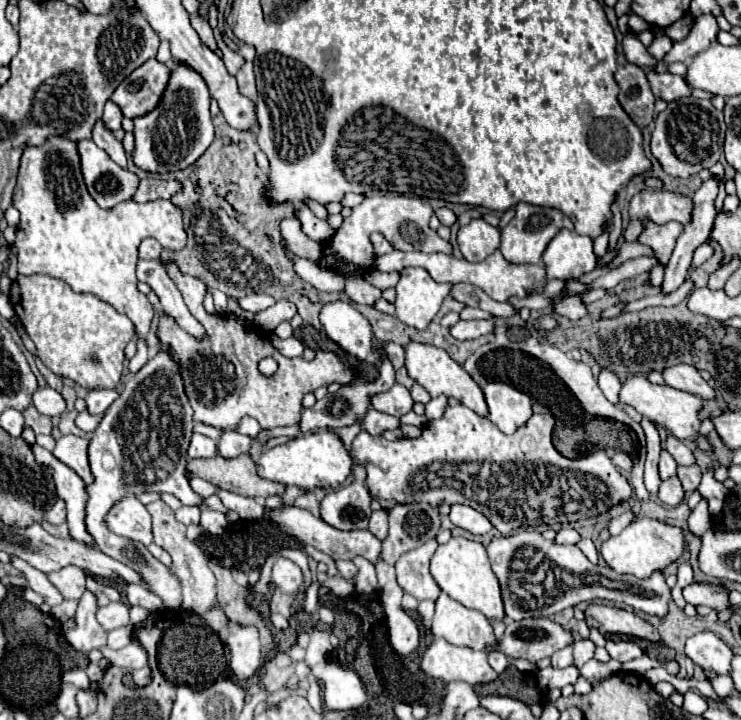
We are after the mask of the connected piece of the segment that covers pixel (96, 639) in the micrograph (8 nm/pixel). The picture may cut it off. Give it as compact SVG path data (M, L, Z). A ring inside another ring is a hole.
M84 592L80 598L78 610L74 614L74 628L68 628L64 632L64 638L70 642L70 646L78 652L88 654L94 648L106 646L106 630L96 620L96 596L92 592Z

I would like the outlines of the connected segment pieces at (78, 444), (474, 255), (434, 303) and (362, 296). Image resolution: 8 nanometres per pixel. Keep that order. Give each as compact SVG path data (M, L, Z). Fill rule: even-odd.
M62 436L56 442L54 448L54 456L64 462L66 466L70 466L86 484L94 482L94 476L90 472L90 464L88 464L88 438L82 436Z
M478 218L458 230L456 242L468 262L482 262L500 246L500 230Z
M404 268L396 284L396 318L418 330L426 330L438 314L442 300L450 294L450 284L434 282L426 270Z
M350 278L346 280L346 294L356 304L372 306L380 298L380 290L368 284L364 278Z

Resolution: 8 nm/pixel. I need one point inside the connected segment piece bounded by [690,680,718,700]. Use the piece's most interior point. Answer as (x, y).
(704, 686)

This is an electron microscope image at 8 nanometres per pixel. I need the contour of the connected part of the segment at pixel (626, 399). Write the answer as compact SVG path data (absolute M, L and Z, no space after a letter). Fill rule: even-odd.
M632 376L622 384L622 392L620 392L620 402L634 406L644 418L654 420L658 424L662 424L668 432L672 432L676 438L680 440L688 440L688 442L696 442L696 446L704 452L712 452L712 444L708 442L708 438L704 434L700 434L700 410L702 410L702 400L694 394L682 392L682 390L674 390L672 386L658 386L652 384L650 380L646 380L644 376Z

